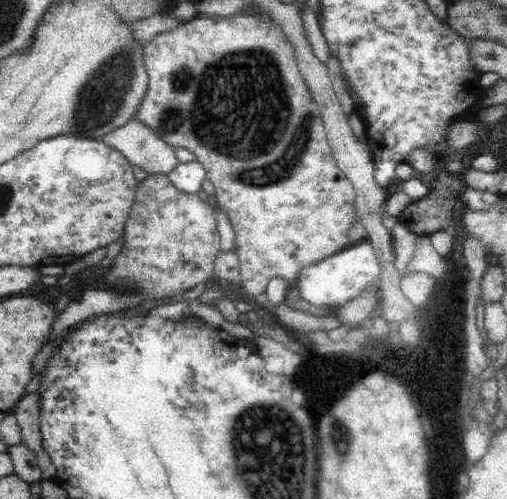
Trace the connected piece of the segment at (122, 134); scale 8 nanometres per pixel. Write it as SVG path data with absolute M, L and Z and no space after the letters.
M138 119L110 130L101 141L117 149L132 166L139 166L148 174L167 174L178 164L174 148Z

